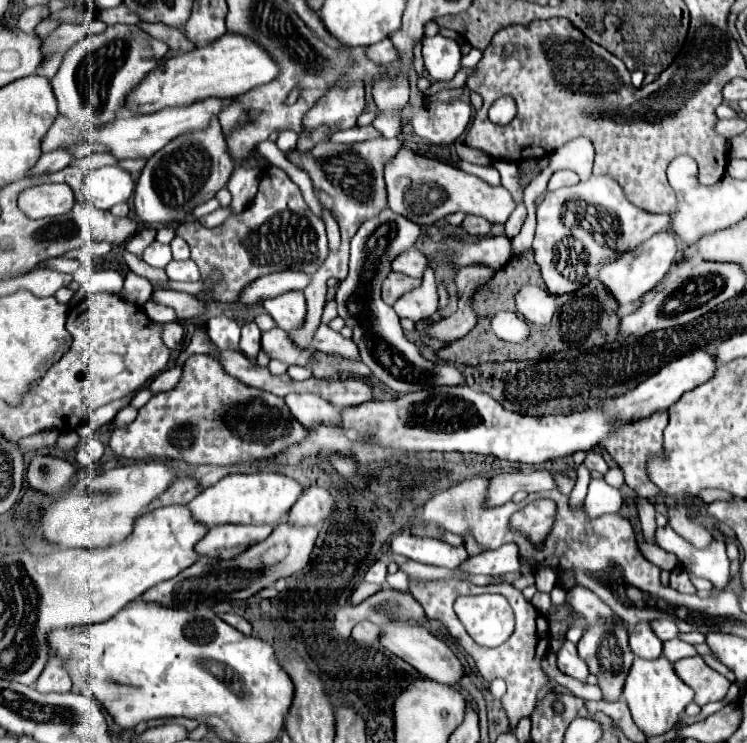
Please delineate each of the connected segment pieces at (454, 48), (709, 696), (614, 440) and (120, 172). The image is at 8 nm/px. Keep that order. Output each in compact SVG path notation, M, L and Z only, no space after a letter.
M441 34L423 38L423 58L431 80L449 82L461 68L461 48L457 40Z
M701 656L683 658L683 660L675 662L673 668L675 668L677 676L695 690L695 702L699 706L721 700L731 686L731 682L725 676L721 676L719 672L715 672L713 668L709 668Z
M655 412L651 414L649 418L645 420L639 420L639 422L633 422L629 426L623 426L623 428L617 428L605 442L603 446L607 448L607 452L613 456L613 460L623 468L625 472L625 484L637 494L637 496L643 496L643 498L649 498L649 500L657 500L661 490L649 480L647 476L647 458L649 456L663 456L663 430L667 426L667 418L669 414L667 412Z
M105 166L85 174L83 196L99 210L109 210L115 204L127 202L133 194L135 182L131 174L119 166Z

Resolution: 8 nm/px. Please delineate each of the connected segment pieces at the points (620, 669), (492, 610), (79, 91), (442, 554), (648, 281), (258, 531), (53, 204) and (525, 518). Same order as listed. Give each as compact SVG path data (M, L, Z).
M607 624L589 626L577 644L577 652L579 652L579 658L587 664L589 672L597 676L599 680L597 686L603 692L603 702L617 702L621 698L627 672L631 670L631 664L635 658L627 644L627 630L621 626L607 626Z
M499 594L459 596L455 600L455 614L481 646L503 644L515 626L511 606Z
M111 24L101 34L89 34L65 52L65 58L51 80L59 112L67 116L81 132L103 126L123 106L125 96L139 80L151 72L169 46L133 24Z
M403 532L391 540L391 552L423 564L433 564L443 568L457 568L463 560L469 558L463 546L451 546L445 540L421 538L409 532Z
M657 232L653 234L643 246L639 246L633 252L625 252L617 256L611 262L605 262L599 270L599 282L605 284L605 288L619 300L619 304L629 304L639 300L645 292L649 292L669 270L677 254L677 238L673 232Z
M221 524L215 526L199 540L195 546L197 556L231 560L237 554L245 552L249 546L265 540L271 534L271 526L237 526L237 524Z
M43 184L19 194L19 208L29 218L47 218L67 214L75 204L73 190L67 184Z
M539 498L529 502L525 508L511 516L509 528L521 532L535 548L543 548L547 532L551 532L555 522L555 502L549 498Z

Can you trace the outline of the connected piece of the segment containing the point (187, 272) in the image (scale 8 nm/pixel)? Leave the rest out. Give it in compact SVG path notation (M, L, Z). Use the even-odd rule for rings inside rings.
M171 260L165 266L165 274L169 280L175 280L175 282L197 282L199 280L199 268L193 260L185 260L185 262Z

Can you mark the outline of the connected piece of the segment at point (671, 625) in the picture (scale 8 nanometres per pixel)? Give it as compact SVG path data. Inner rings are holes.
M653 620L653 622L649 622L649 624L651 624L651 628L655 630L657 638L663 640L663 642L665 642L665 640L671 640L671 638L675 638L675 636L679 634L675 622L671 622L671 620Z

